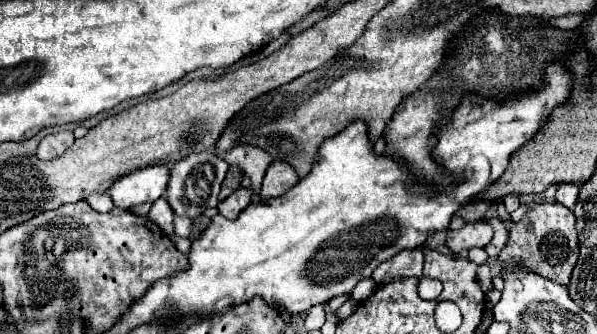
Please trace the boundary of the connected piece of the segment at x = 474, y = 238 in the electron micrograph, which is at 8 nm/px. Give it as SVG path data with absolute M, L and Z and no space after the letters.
M485 221L467 223L459 231L447 231L447 247L453 253L461 253L473 247L485 247L493 237L493 227Z

